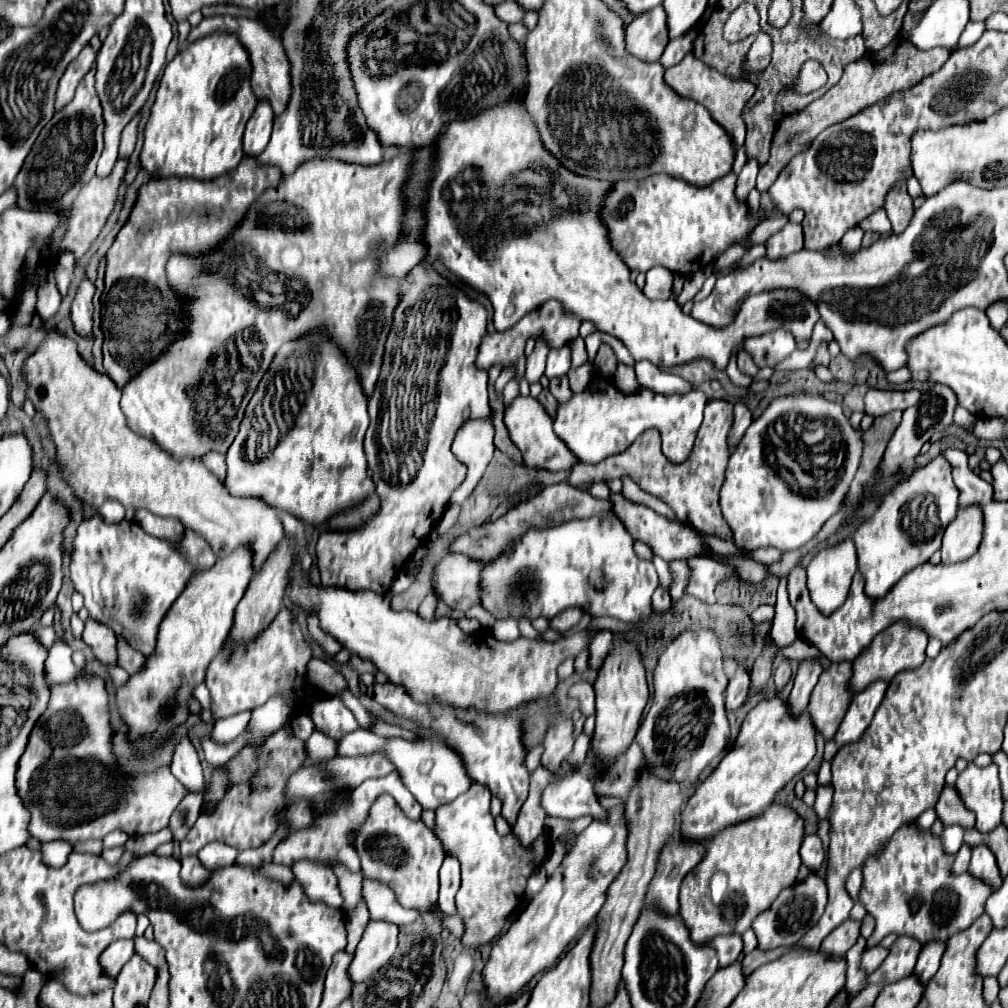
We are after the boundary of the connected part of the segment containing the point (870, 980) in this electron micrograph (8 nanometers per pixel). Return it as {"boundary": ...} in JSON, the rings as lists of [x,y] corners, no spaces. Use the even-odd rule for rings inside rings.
{"boundary":[[[901,935],[889,949],[887,959],[879,965],[877,971],[867,975],[865,985],[891,985],[903,977],[909,977],[913,973],[913,967],[917,963],[917,955],[921,951],[921,943],[913,937]]]}

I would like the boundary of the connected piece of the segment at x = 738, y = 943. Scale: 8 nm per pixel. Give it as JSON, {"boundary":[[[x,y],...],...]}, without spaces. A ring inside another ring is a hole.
{"boundary":[[[739,933],[721,935],[721,939],[709,941],[709,945],[713,945],[713,949],[717,951],[721,965],[737,961],[741,957],[741,953],[743,953],[743,939],[741,939]]]}

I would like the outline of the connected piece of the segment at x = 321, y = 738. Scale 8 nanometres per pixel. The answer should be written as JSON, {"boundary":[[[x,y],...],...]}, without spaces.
{"boundary":[[[313,731],[313,735],[307,739],[307,751],[309,751],[309,761],[317,763],[321,759],[331,759],[335,757],[337,751],[337,741],[331,737],[325,737],[325,733],[321,731]]]}

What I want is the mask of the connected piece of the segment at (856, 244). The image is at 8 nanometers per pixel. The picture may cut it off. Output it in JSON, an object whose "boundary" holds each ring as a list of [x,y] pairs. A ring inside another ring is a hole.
{"boundary":[[[853,227],[853,229],[849,229],[849,231],[843,235],[841,243],[843,243],[843,247],[845,247],[847,251],[857,251],[857,249],[861,247],[861,237],[863,237],[861,227]]]}

